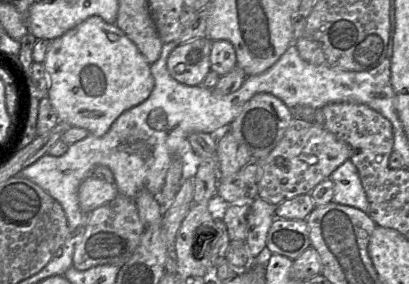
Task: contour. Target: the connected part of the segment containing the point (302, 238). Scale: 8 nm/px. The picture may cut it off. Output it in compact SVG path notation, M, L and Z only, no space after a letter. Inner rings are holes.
M275 218L267 234L267 249L270 254L296 260L311 246L306 220Z

